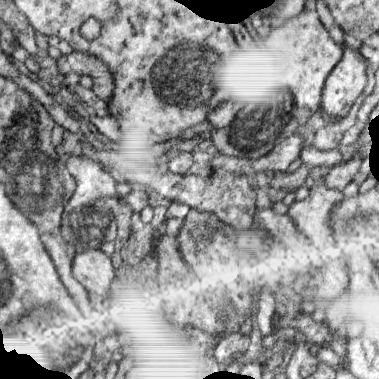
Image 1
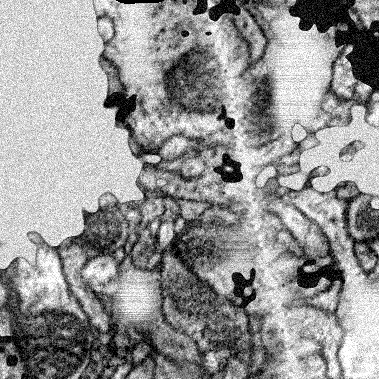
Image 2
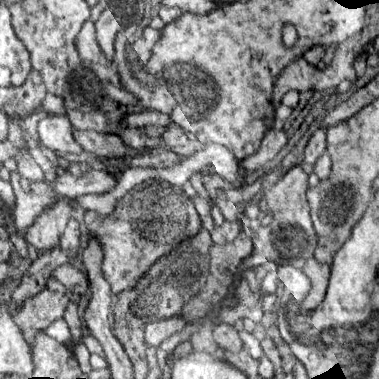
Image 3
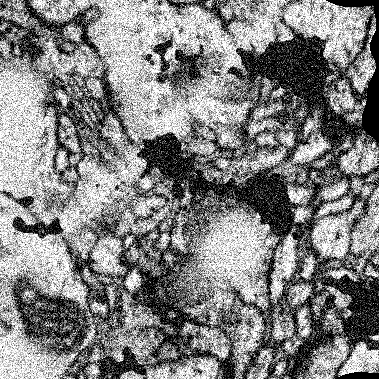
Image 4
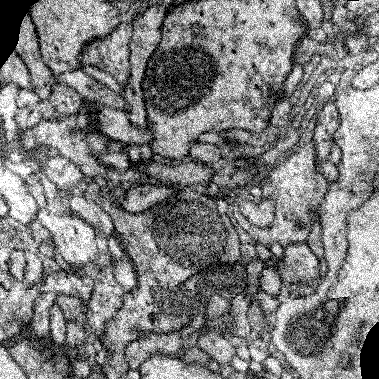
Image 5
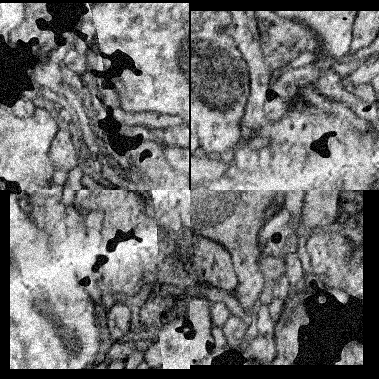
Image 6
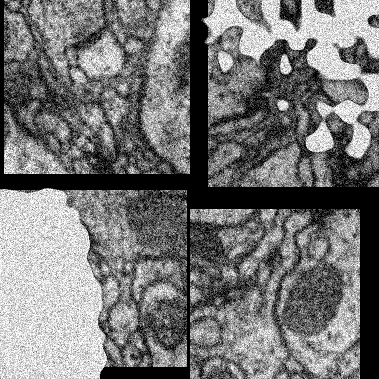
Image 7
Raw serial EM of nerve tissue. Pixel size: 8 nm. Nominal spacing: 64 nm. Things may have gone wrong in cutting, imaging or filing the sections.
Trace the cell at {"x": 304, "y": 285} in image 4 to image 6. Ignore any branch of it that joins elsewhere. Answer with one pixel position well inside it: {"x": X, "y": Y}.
{"x": 273, "y": 268}

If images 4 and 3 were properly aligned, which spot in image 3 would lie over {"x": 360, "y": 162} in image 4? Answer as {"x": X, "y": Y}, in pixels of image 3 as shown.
{"x": 13, "y": 150}

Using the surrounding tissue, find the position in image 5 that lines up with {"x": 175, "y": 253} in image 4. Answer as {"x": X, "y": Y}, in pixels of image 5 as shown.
{"x": 233, "y": 260}

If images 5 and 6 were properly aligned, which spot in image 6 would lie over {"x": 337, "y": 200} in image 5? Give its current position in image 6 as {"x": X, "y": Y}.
{"x": 65, "y": 218}

